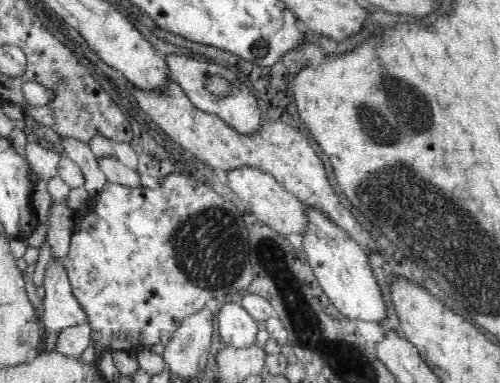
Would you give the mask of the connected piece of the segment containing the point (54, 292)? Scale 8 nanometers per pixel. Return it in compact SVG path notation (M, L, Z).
M56 258L50 261L51 266L45 269L45 299L42 302L48 347L43 349L41 355L55 351L57 333L62 328L89 324L89 321L85 320L85 311L77 304L77 298L74 298L65 262L60 262Z

